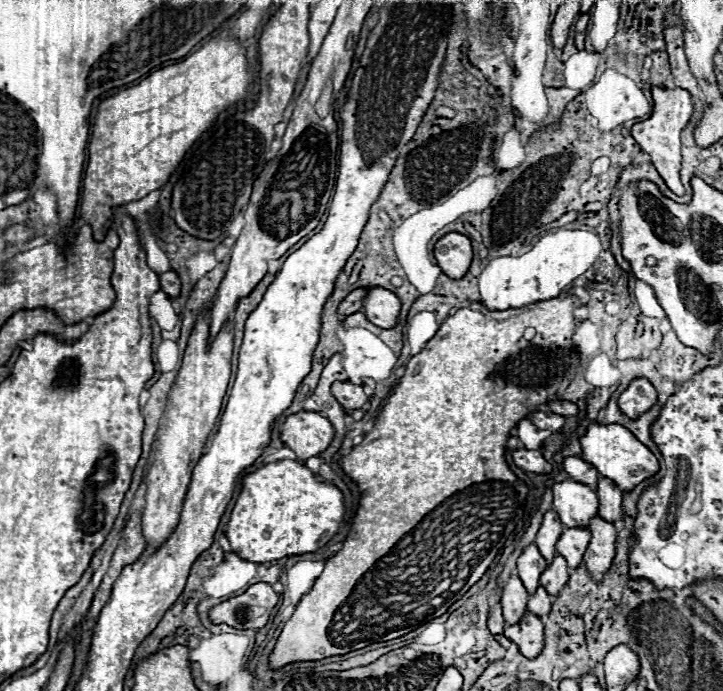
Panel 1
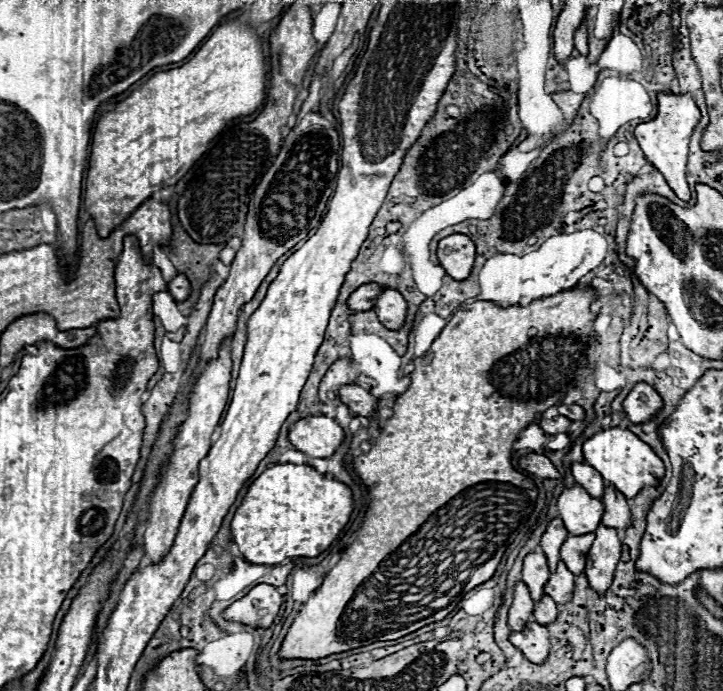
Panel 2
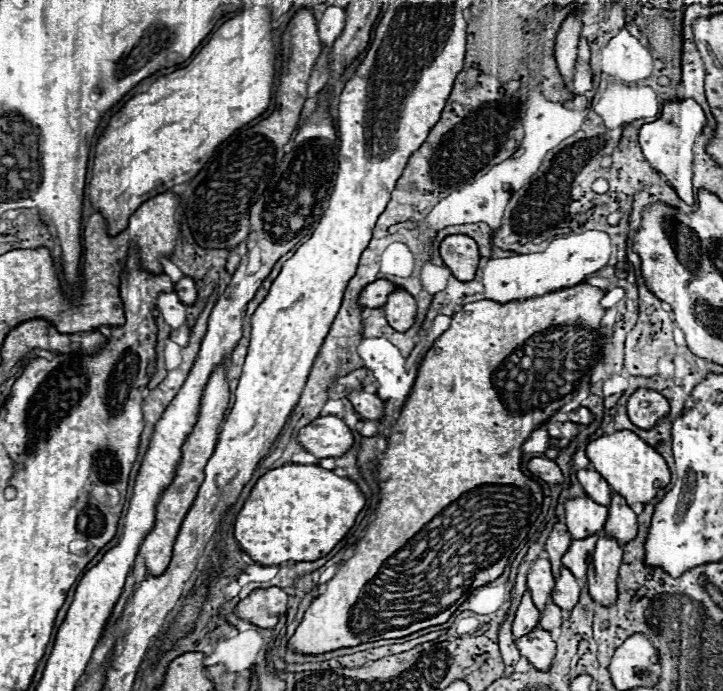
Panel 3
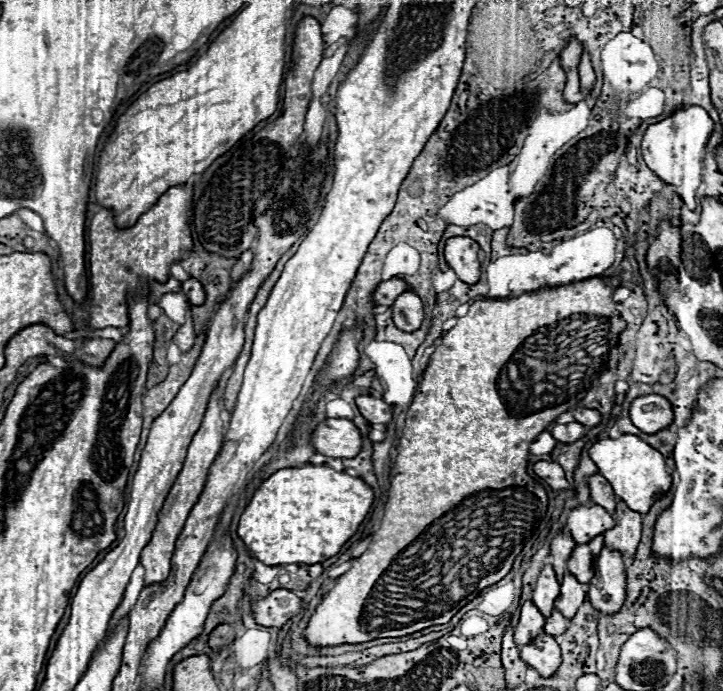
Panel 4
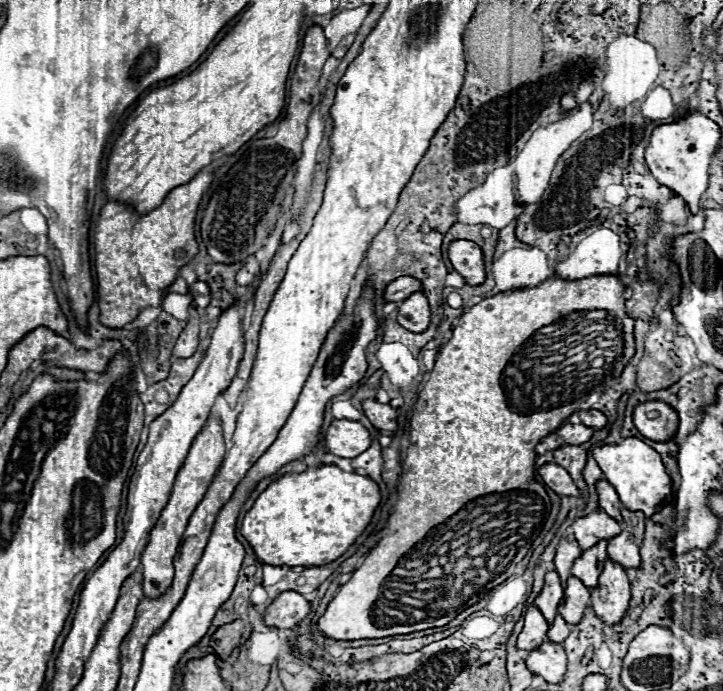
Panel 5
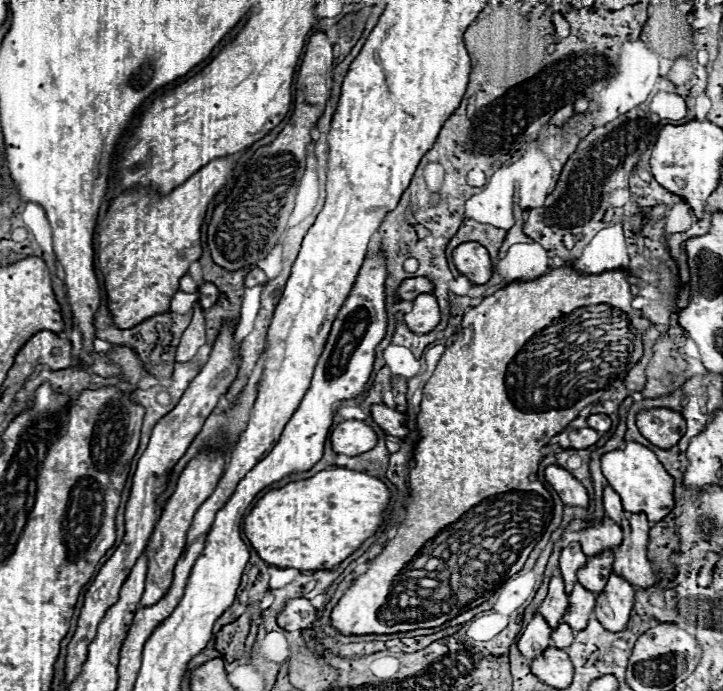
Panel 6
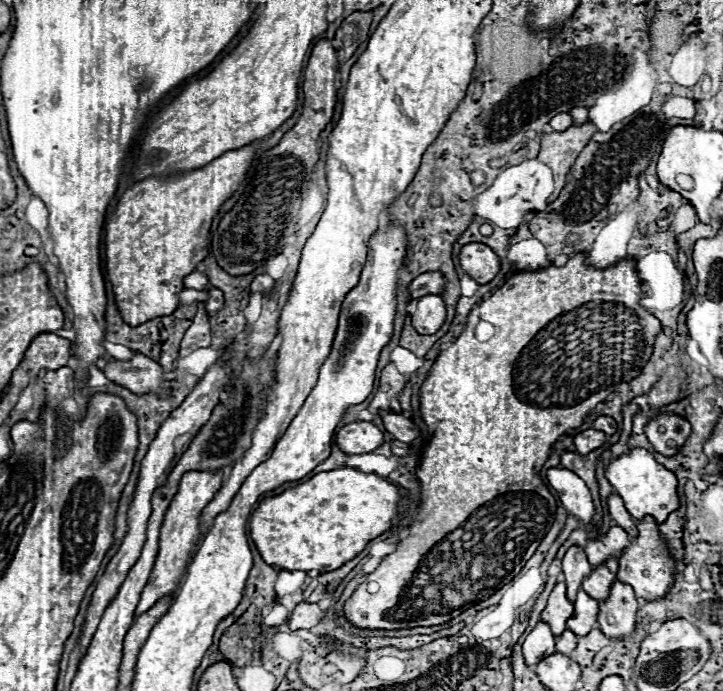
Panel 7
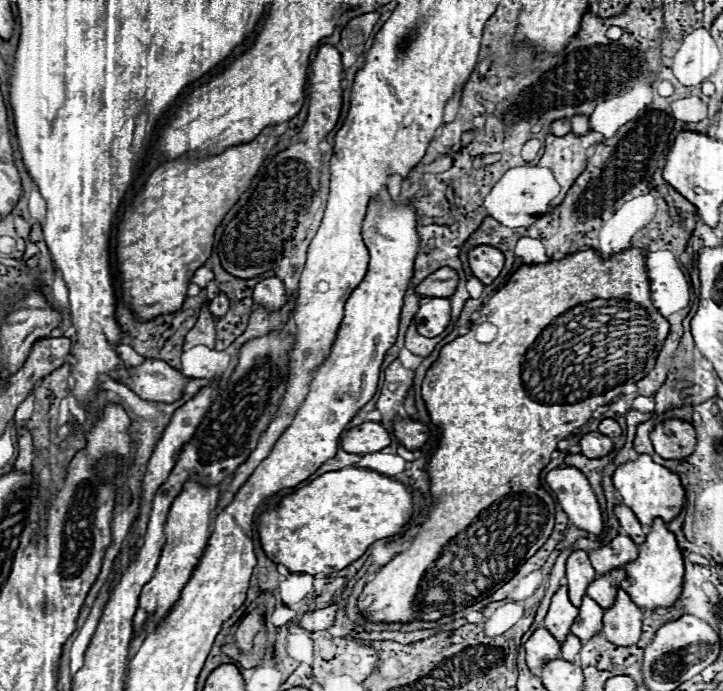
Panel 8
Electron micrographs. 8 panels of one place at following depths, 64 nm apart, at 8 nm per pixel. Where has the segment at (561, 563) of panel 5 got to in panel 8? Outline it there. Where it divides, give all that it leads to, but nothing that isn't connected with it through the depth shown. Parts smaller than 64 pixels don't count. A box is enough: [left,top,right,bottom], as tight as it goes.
[566,550,594,606]

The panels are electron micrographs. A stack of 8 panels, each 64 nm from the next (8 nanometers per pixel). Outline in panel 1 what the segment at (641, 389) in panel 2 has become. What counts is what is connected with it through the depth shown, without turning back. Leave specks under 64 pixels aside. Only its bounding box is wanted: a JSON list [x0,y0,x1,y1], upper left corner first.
[618,378,656,418]

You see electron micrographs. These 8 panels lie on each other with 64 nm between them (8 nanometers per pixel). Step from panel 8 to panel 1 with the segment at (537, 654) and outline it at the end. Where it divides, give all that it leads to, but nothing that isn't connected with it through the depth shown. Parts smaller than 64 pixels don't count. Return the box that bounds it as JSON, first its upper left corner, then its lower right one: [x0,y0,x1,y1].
[500,572,528,622]

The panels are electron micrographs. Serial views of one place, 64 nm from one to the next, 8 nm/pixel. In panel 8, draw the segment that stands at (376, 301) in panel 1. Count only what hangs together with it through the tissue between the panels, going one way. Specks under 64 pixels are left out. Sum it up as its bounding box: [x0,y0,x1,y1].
[414,298,450,336]

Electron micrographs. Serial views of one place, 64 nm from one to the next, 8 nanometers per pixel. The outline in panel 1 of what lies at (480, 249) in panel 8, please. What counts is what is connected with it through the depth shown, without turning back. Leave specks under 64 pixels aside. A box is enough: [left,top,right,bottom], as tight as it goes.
[434,232,472,278]

